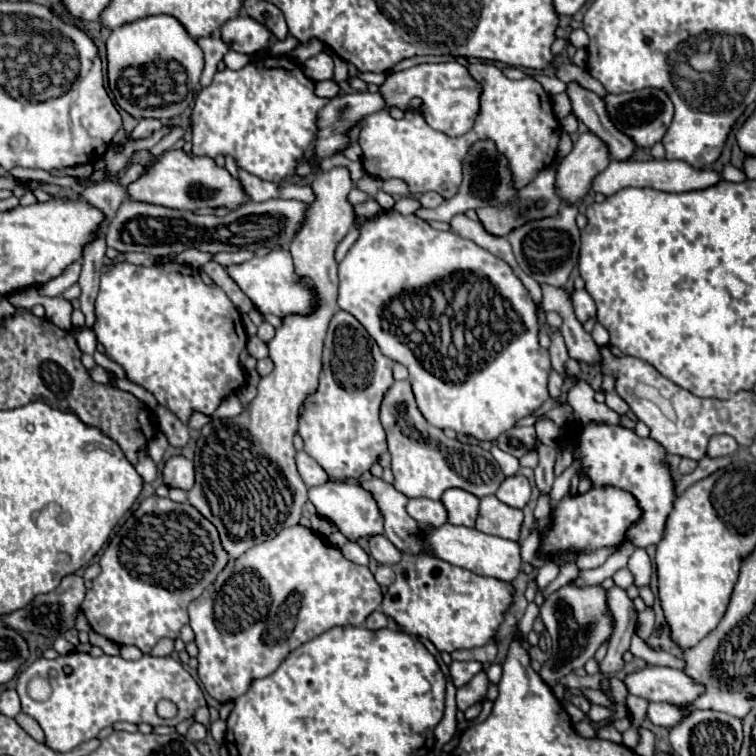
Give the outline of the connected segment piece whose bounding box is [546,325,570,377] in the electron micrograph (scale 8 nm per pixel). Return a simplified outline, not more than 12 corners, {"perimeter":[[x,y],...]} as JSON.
{"perimeter":[[546,325],[552,339],[550,359],[552,369],[562,377],[566,373],[568,351],[556,327]]}

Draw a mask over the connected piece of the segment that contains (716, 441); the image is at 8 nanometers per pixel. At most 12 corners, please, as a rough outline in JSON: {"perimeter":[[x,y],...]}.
{"perimeter":[[712,435],[708,457],[732,455],[738,443],[730,435]]}

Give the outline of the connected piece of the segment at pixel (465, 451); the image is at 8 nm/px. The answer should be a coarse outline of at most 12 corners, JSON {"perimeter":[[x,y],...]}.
{"perimeter":[[408,381],[382,399],[394,487],[440,499],[494,495],[504,473],[478,445],[448,439]]}

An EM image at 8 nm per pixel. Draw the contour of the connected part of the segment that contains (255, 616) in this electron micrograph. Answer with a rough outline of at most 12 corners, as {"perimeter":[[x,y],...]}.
{"perimeter":[[302,525],[192,605],[218,703],[380,609],[368,567]]}

